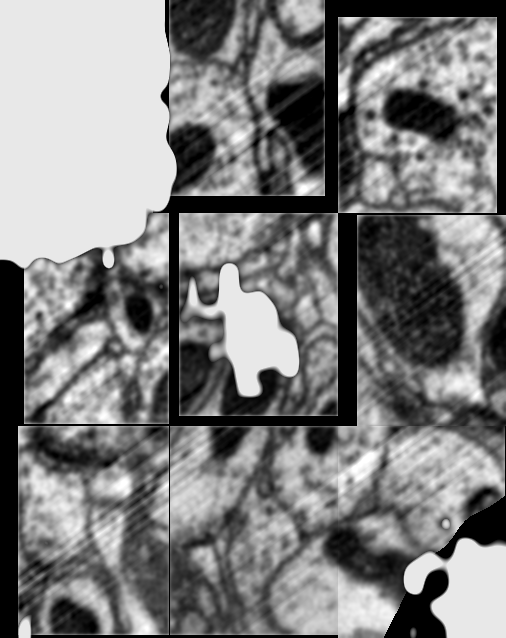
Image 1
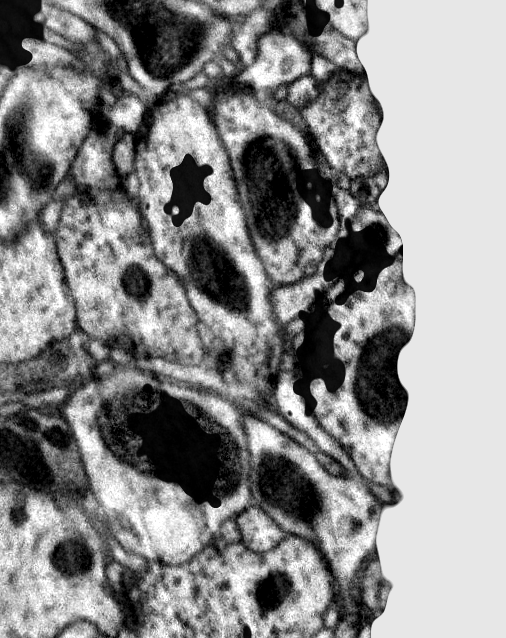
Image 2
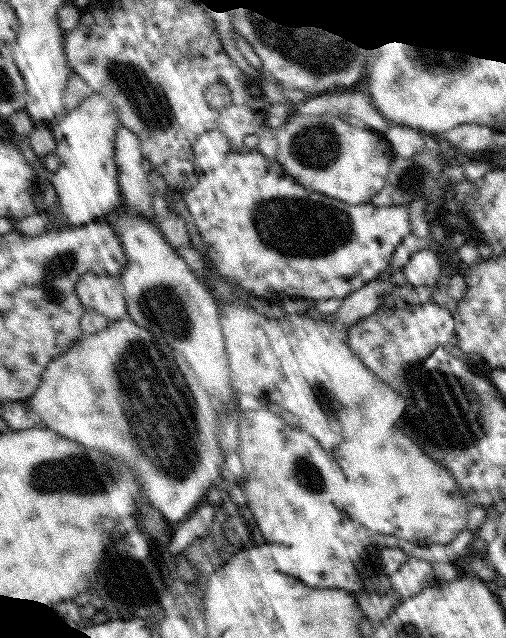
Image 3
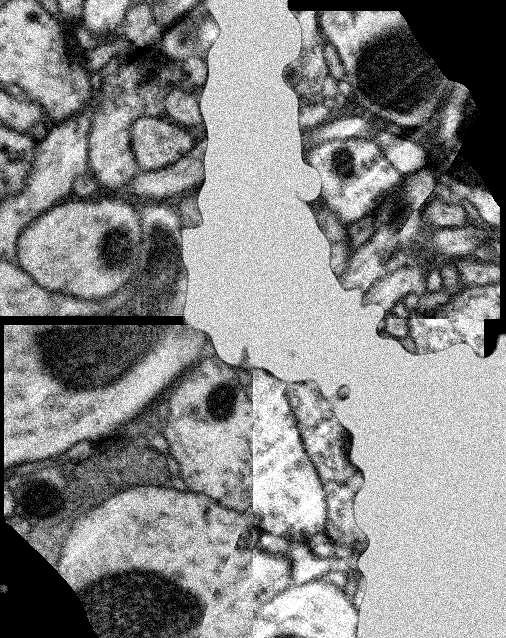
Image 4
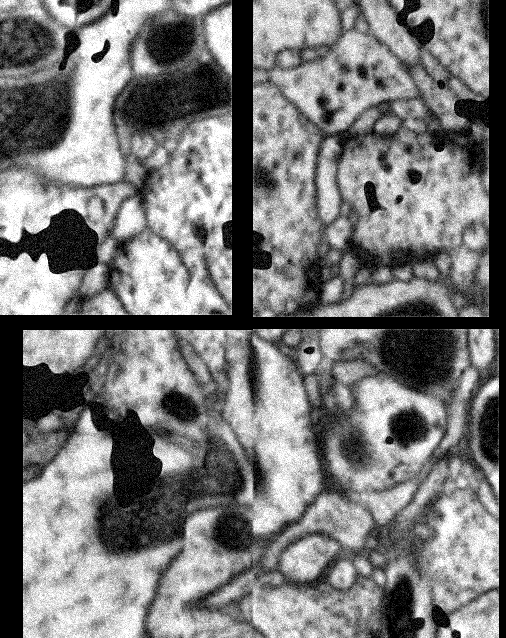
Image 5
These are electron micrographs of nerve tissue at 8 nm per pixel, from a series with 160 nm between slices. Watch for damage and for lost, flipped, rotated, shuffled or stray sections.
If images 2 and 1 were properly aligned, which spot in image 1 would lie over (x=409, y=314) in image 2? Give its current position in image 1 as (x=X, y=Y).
(x=153, y=221)

